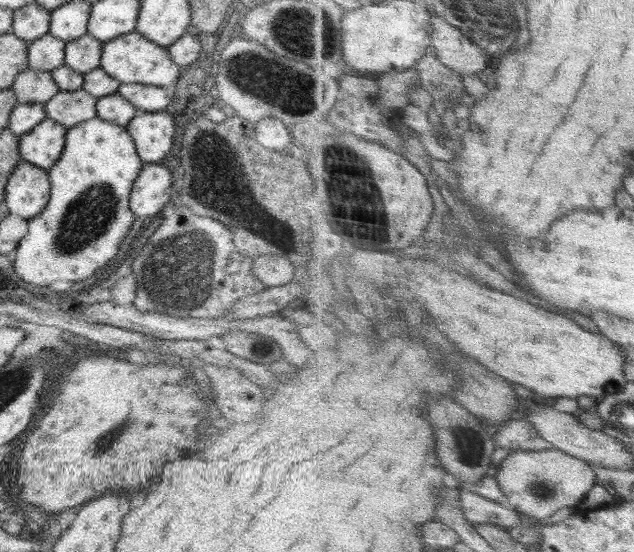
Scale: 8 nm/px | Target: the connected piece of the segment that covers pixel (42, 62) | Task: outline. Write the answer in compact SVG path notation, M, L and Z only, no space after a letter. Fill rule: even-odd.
M49 33L27 44L28 67L48 71L65 65L65 43Z

